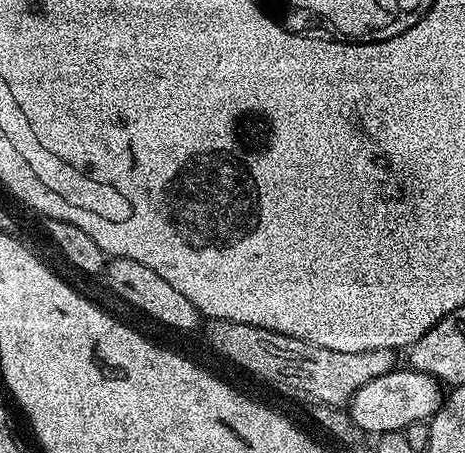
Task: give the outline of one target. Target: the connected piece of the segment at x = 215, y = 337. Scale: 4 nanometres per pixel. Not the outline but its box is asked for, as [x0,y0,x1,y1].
[206,320,397,405]

